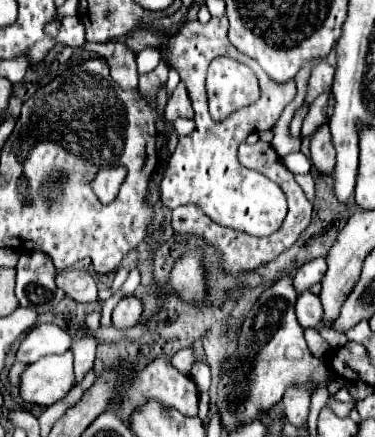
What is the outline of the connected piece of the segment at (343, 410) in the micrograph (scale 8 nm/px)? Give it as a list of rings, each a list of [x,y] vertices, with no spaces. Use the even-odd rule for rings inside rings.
[[[333,397],[329,399],[327,405],[329,405],[331,411],[333,411],[335,415],[339,415],[339,417],[349,417],[349,411],[353,409],[353,403],[341,403],[341,401],[335,401]]]

